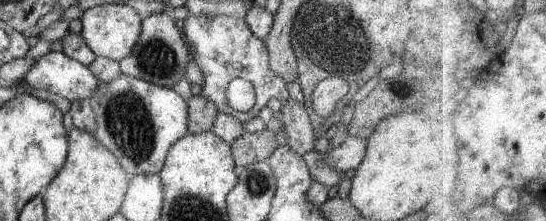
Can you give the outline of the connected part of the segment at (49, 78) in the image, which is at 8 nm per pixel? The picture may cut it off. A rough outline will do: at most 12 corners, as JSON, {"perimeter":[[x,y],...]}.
{"perimeter":[[49,52],[24,80],[71,102],[100,81],[65,52]]}

